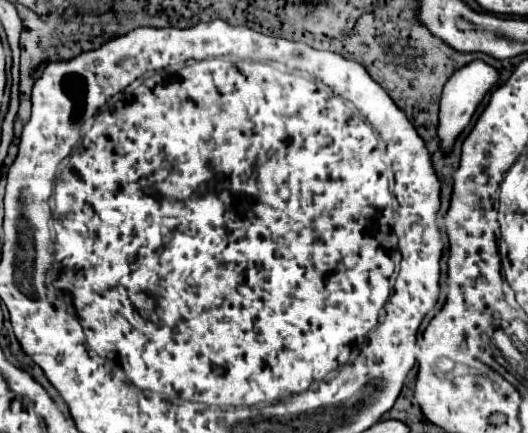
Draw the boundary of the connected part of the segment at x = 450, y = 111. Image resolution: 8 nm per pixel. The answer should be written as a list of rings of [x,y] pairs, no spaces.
[[[474,60],[466,66],[462,66],[460,70],[456,70],[448,82],[444,84],[444,92],[442,92],[442,98],[440,98],[440,124],[438,124],[438,136],[442,140],[442,148],[444,150],[450,150],[450,146],[454,144],[456,136],[470,124],[478,104],[482,102],[482,98],[498,86],[498,80],[500,80],[500,72],[486,64],[484,60]]]

